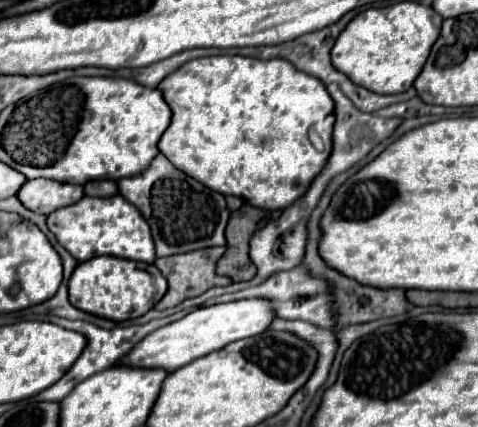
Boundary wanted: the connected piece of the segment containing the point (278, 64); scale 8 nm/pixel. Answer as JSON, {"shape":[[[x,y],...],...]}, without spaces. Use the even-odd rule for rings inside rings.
{"shape":[[[210,56],[210,58],[196,58],[192,62],[186,62],[180,66],[174,74],[168,74],[168,78],[158,86],[164,94],[164,100],[168,102],[172,110],[172,122],[168,130],[162,134],[158,148],[160,152],[180,170],[202,182],[204,186],[212,188],[214,192],[220,192],[224,196],[238,196],[246,200],[252,206],[264,208],[264,210],[284,210],[286,206],[294,204],[310,186],[310,182],[320,174],[320,170],[326,166],[332,150],[332,128],[334,128],[334,100],[326,92],[326,86],[308,74],[302,74],[286,60],[256,60],[256,58],[244,58],[244,56]],[[310,130],[314,130],[324,140],[324,150],[316,150],[310,142]]]}

